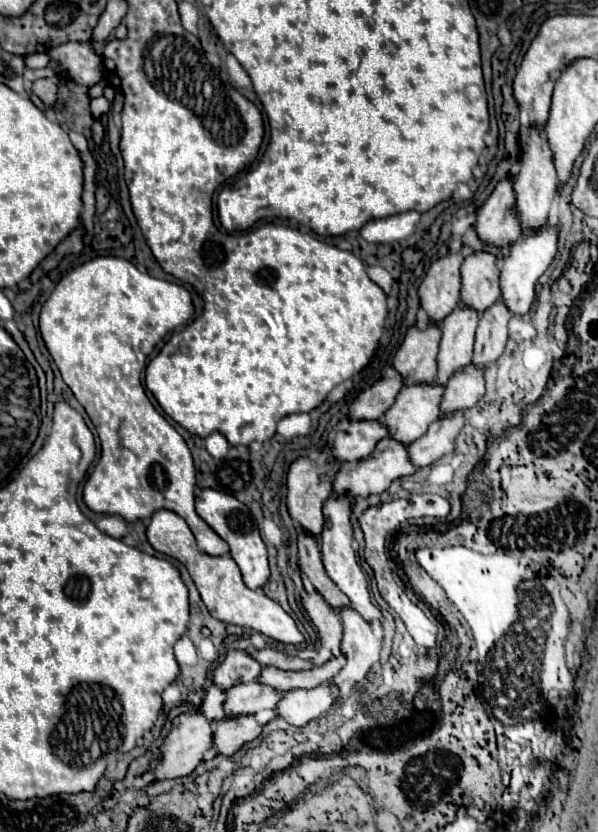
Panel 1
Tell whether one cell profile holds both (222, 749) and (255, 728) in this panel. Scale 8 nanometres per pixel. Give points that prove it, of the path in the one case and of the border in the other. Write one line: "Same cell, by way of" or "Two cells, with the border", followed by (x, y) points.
Same cell, by way of (235, 733)

